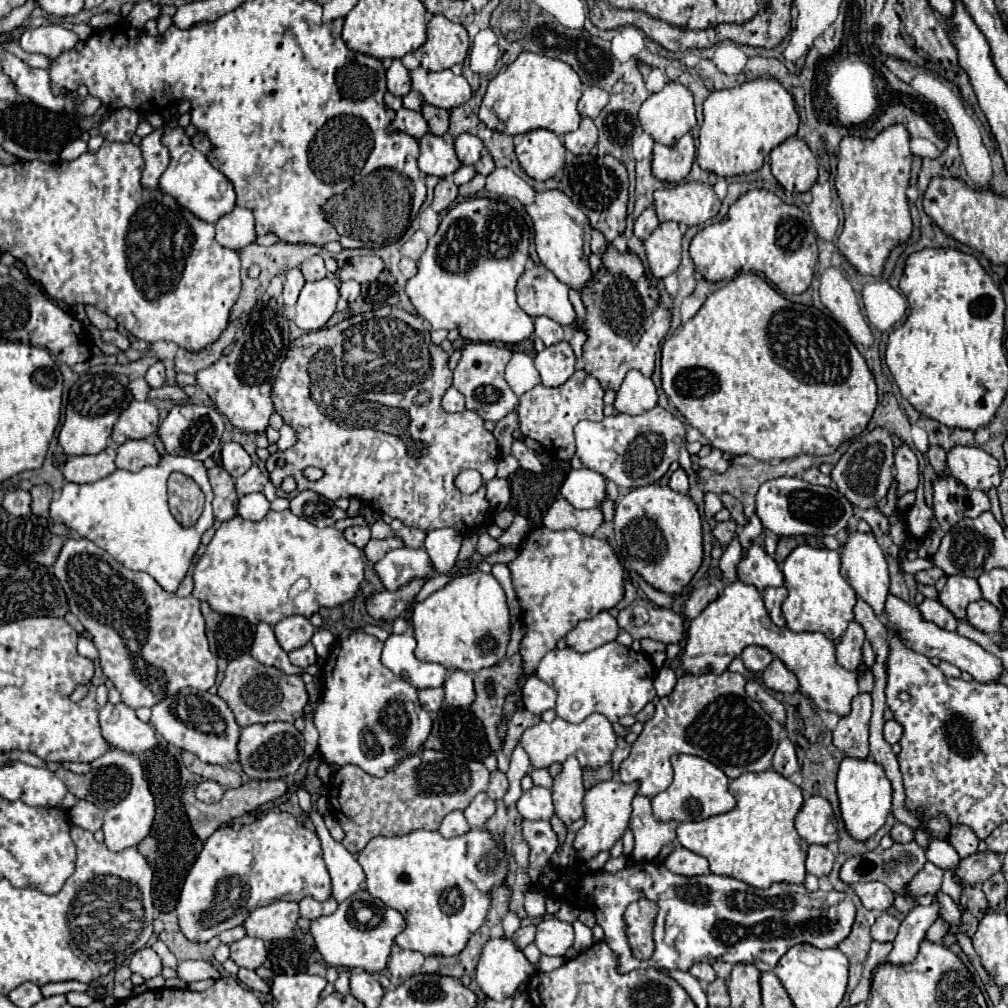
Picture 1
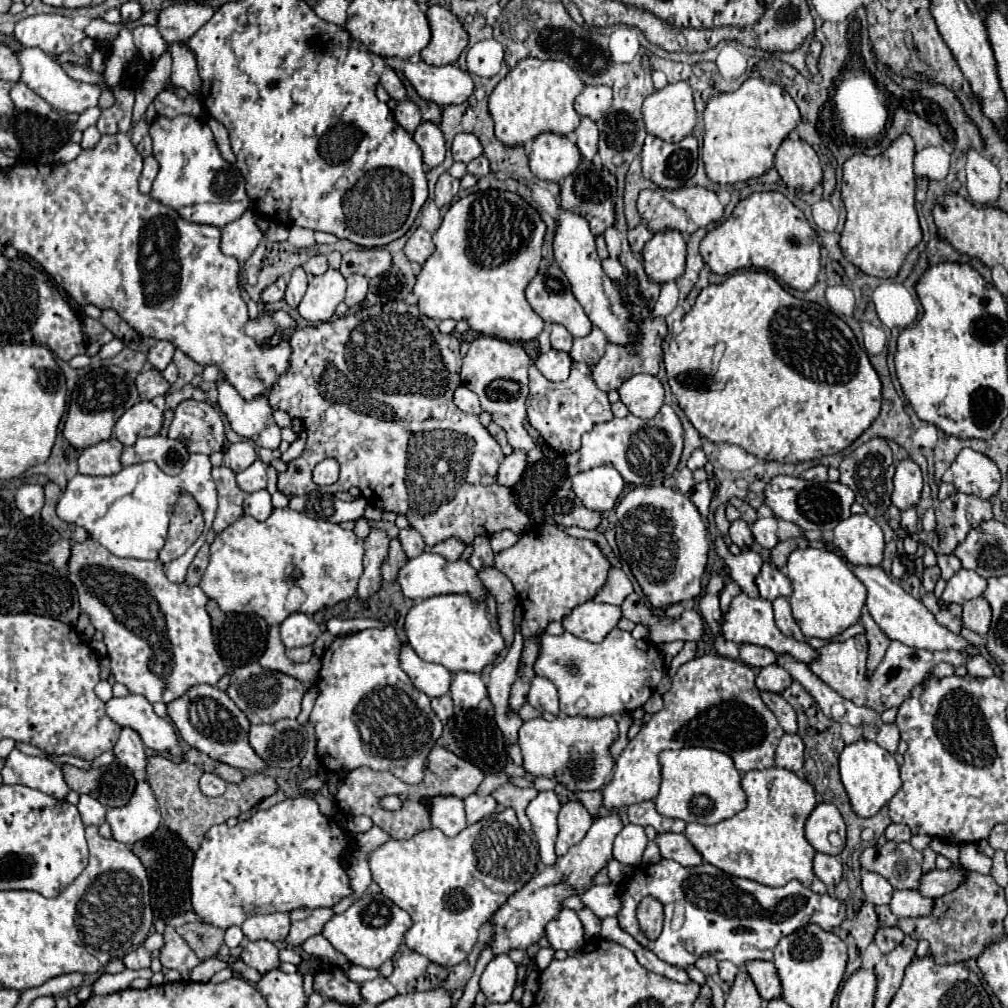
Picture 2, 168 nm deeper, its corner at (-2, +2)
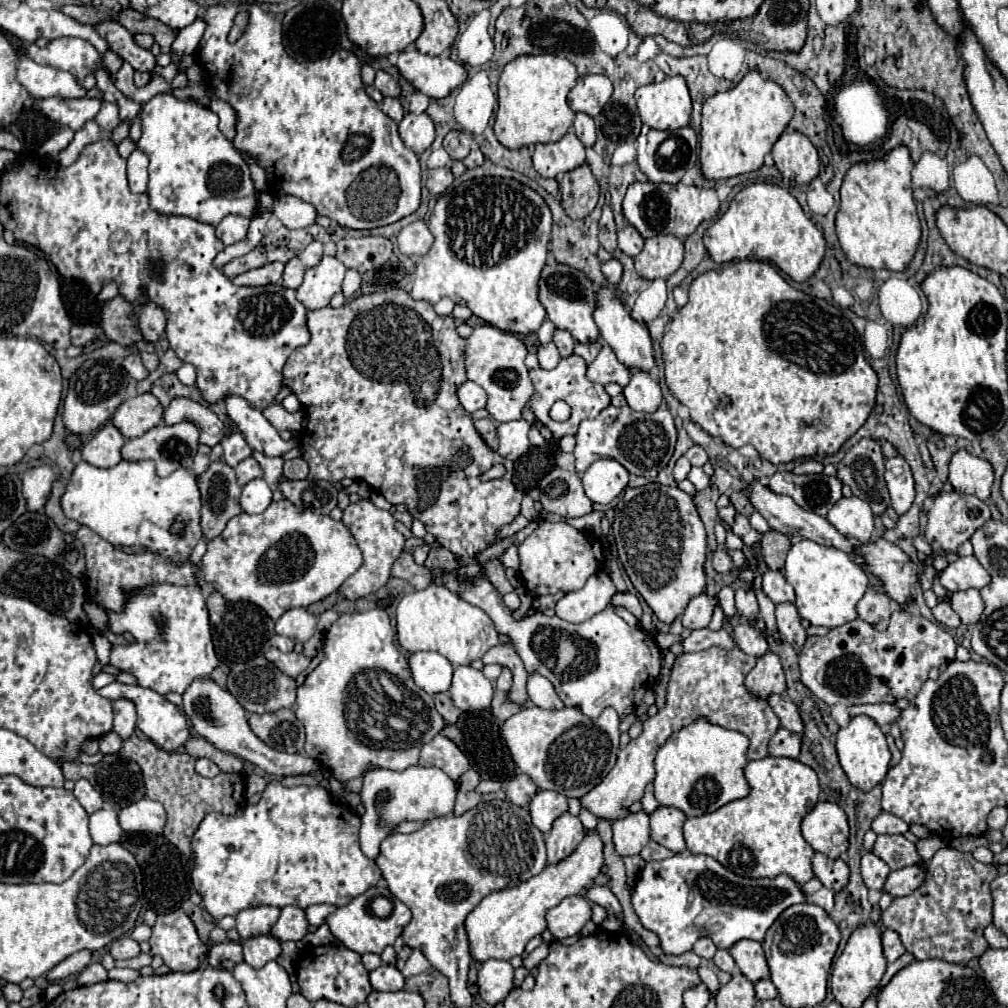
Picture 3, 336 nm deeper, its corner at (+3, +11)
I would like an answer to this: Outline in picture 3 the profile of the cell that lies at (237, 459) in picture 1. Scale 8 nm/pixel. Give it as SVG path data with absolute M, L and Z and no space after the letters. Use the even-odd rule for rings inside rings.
M233 432L231 436L223 438L221 442L223 446L223 460L229 464L229 466L237 466L241 460L249 458L251 456L251 448L249 444L245 442L245 438L239 434L239 432Z

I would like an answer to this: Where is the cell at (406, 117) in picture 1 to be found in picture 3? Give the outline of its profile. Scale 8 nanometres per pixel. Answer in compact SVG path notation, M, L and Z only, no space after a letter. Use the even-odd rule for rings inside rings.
M383 98L379 104L377 104L393 122L399 122L401 118L403 118L403 114L405 114L405 110L403 110L403 104L401 104L401 98Z

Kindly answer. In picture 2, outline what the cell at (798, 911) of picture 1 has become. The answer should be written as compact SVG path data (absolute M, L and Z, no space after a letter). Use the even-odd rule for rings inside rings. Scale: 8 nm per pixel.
M662 859L644 869L640 867L624 885L620 903L622 907L616 913L620 929L630 933L642 947L656 953L662 961L682 969L694 965L702 955L714 955L718 961L728 959L736 967L744 967L748 961L766 957L770 951L774 951L782 937L794 933L796 929L802 929L804 925L816 923L824 931L834 931L846 917L846 905L842 899L828 893L814 893L796 879L792 879L784 887L774 889L750 879L732 877L710 863L698 867L682 867L676 861L668 859ZM646 895L662 901L666 911L664 931L656 941L648 941L640 933L636 919L636 905ZM676 903L682 903L680 929L672 929Z

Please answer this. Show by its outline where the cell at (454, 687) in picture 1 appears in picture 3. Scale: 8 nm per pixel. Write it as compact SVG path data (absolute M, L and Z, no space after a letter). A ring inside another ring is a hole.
M459 666L453 674L449 696L463 712L487 710L493 698L493 684L483 676L481 670L475 670L471 666Z

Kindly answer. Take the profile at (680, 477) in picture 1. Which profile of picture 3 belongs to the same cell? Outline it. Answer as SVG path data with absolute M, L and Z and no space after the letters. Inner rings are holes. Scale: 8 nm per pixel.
M681 456L681 458L677 460L675 468L673 468L673 476L675 476L675 480L677 480L677 482L685 480L685 478L687 478L687 474L689 474L689 470L691 470L691 464L689 464L689 460L687 460L685 456Z

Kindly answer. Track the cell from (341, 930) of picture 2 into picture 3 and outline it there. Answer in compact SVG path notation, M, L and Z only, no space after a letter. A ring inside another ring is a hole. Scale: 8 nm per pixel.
M371 888L371 890L367 890L365 894L361 894L361 896L357 896L355 900L351 900L347 906L337 908L337 910L329 916L329 920L327 920L329 930L331 930L333 936L335 936L339 942L343 942L349 950L355 950L355 952L359 952L359 954L365 954L365 952L381 954L383 948L389 946L389 944L393 944L393 942L397 940L397 936L401 936L403 928L411 922L411 910L409 910L403 902L399 902L393 894L389 894L389 900L393 902L393 912L391 912L387 918L377 918L375 914L371 914L369 902L371 902L373 898L377 898L377 896L381 896L381 894L385 894L385 890L381 890L381 888Z

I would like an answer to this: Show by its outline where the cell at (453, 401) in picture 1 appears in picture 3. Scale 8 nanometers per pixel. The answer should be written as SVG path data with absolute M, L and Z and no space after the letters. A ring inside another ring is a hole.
M465 382L459 388L459 402L461 402L461 406L469 414L473 414L475 410L485 408L485 404L487 404L487 392L479 384L475 384L475 382Z

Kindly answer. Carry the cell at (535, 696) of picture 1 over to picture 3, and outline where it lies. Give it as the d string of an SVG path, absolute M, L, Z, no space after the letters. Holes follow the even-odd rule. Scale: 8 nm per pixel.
M531 674L527 680L527 694L531 698L531 702L539 708L545 710L559 710L563 708L563 700L557 696L553 684L541 676L541 674Z

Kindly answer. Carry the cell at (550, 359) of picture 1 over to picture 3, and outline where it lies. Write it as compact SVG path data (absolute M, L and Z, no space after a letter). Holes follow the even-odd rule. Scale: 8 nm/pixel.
M553 342L539 346L539 350L537 350L537 356L539 356L539 364L541 364L541 368L545 368L545 370L551 370L551 368L555 368L555 366L559 364L559 360L561 360L561 356L559 356L559 350L557 350L557 346L555 346Z

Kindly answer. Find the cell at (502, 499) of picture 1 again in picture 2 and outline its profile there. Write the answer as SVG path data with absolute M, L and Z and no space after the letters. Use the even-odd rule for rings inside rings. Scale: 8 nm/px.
M514 451L512 455L508 455L502 465L500 465L500 471L498 475L494 477L494 481L498 485L504 485L504 487L514 487L516 481L520 479L522 471L526 467L526 453L524 451Z

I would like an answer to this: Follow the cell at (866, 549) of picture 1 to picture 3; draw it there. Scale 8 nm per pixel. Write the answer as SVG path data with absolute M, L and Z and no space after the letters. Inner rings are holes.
M843 496L835 502L827 518L843 536L855 538L859 542L869 542L873 532L873 512L865 500L857 496Z

